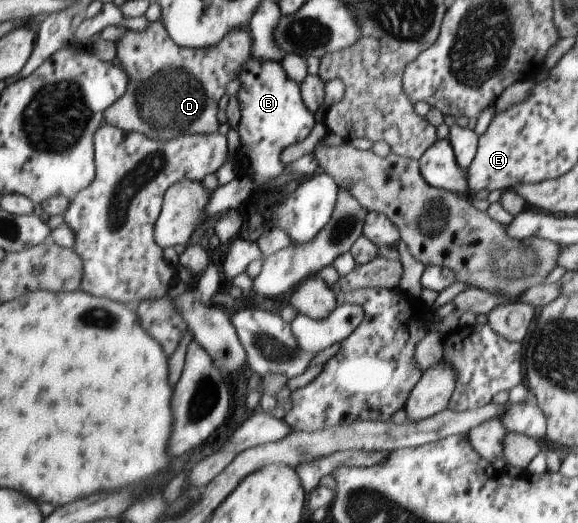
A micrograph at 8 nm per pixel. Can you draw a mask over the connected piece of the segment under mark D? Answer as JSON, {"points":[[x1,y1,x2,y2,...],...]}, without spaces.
{"points":[[160,18,155,21,146,22,146,28,144,30,132,30,126,29,123,36,115,42,116,44,116,56,120,60,122,70,125,70,126,74,130,74,130,90,125,90,124,96,115,102,105,112,105,123,112,124,112,126,118,126,124,131,140,132,140,134,148,135,149,138,156,138,157,140,170,140,170,138,176,138,177,136,186,136,186,134,208,134,208,132,217,132,218,122,216,122,216,102,218,98,224,94,226,90,226,84,240,72,242,66,248,60,248,54,252,53,253,48,253,36,246,28,238,28,229,32,228,36,224,40,218,42,217,45,210,46,210,48,198,48,189,49,186,47,180,47,173,39,169,37,169,33,165,30,165,26,160,22]]}

